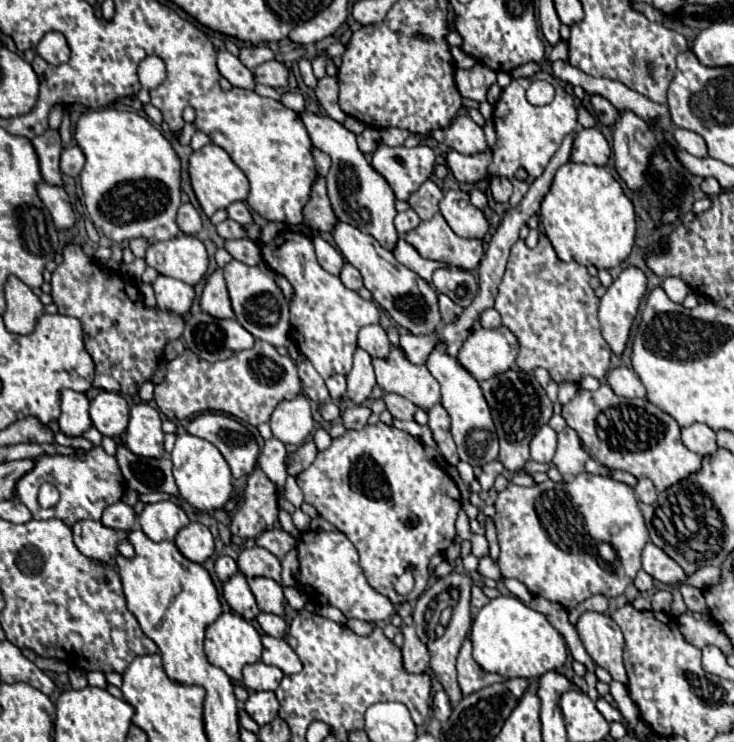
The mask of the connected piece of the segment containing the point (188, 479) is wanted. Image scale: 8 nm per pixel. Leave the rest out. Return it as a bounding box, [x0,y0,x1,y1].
[172,432,232,512]

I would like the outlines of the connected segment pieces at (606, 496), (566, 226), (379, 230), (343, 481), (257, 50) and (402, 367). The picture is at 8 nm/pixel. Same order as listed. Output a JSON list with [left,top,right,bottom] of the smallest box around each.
[[494,472,648,608],[540,162,636,270],[300,112,400,250],[296,422,460,604],[240,44,274,70],[372,348,440,412]]

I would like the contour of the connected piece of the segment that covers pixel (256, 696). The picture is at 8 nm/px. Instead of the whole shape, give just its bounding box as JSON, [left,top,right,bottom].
[244,692,278,726]

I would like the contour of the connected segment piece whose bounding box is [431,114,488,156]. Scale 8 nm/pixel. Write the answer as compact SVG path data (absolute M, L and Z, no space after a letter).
M466 114L456 116L456 120L452 120L452 124L444 130L433 130L432 137L442 144L446 144L448 148L460 152L460 154L480 154L488 150L486 138L482 128Z

